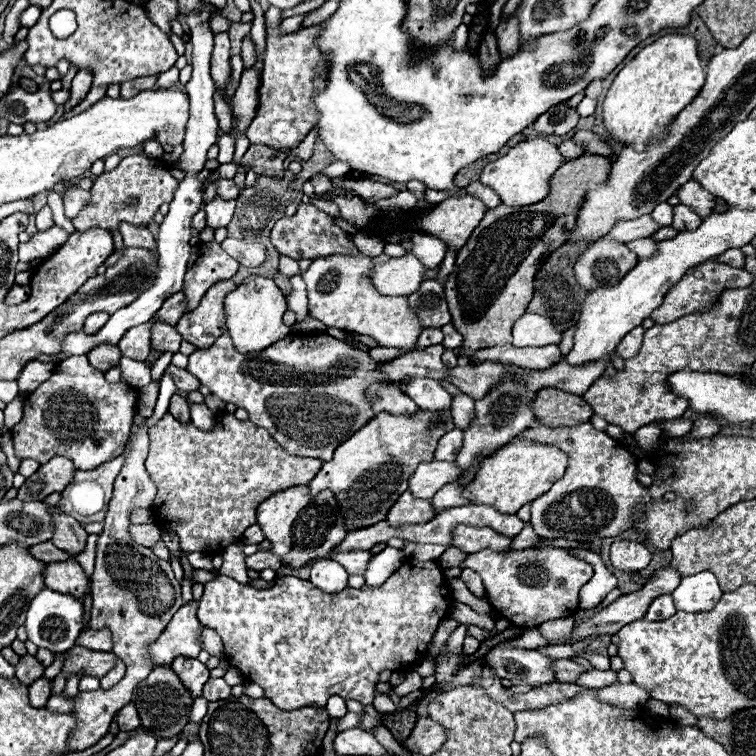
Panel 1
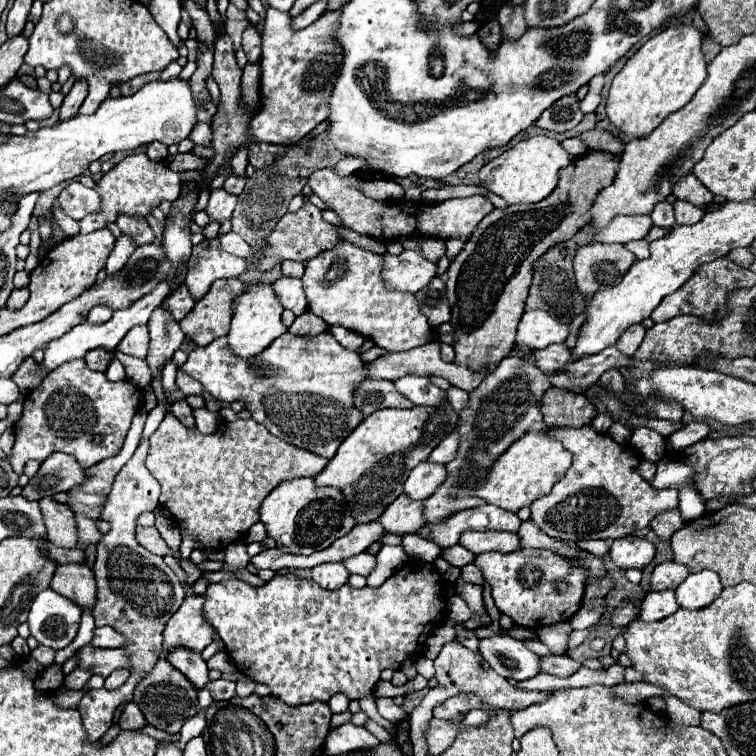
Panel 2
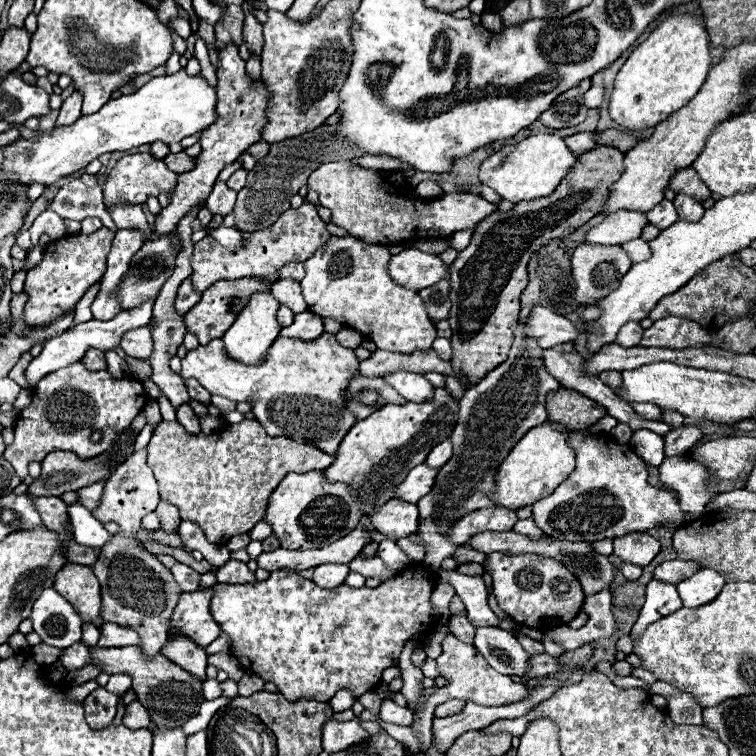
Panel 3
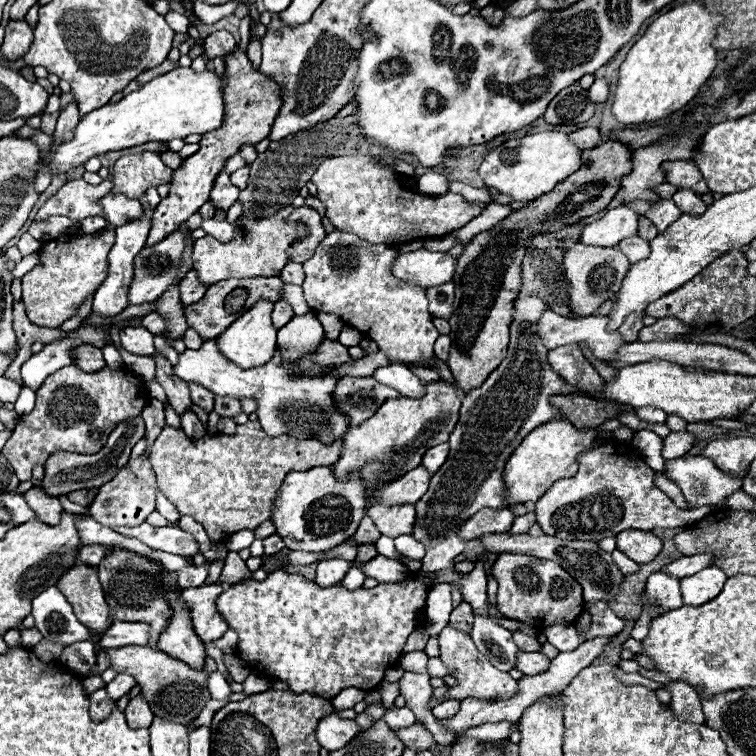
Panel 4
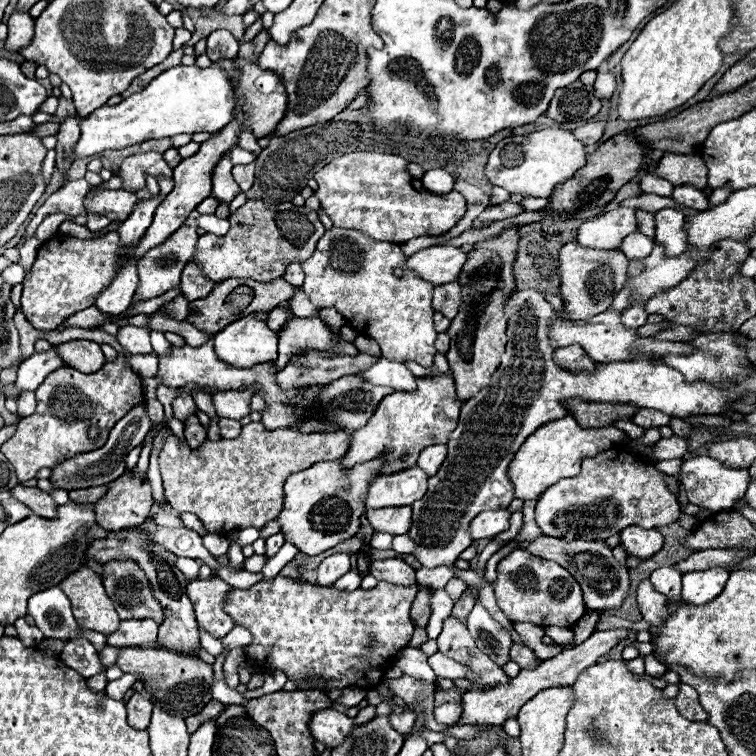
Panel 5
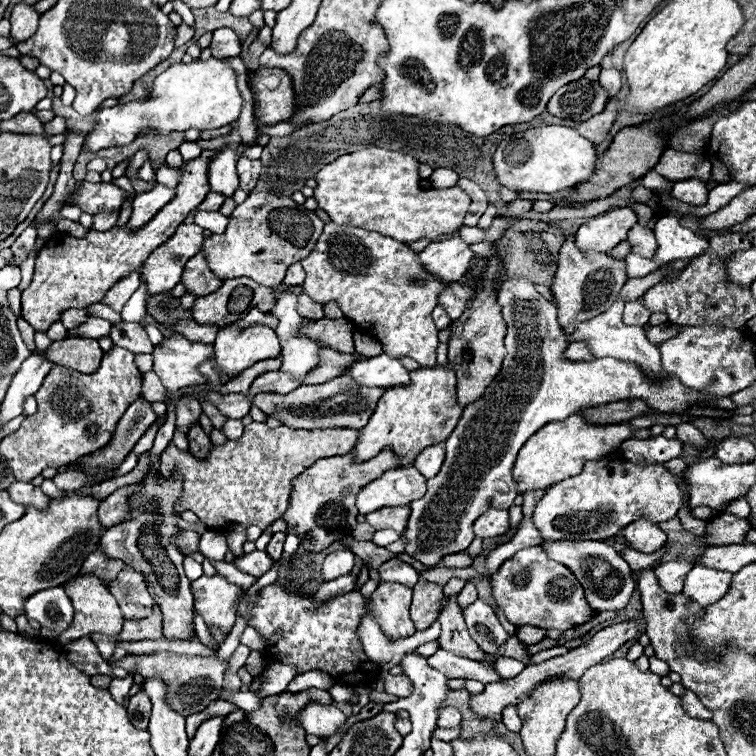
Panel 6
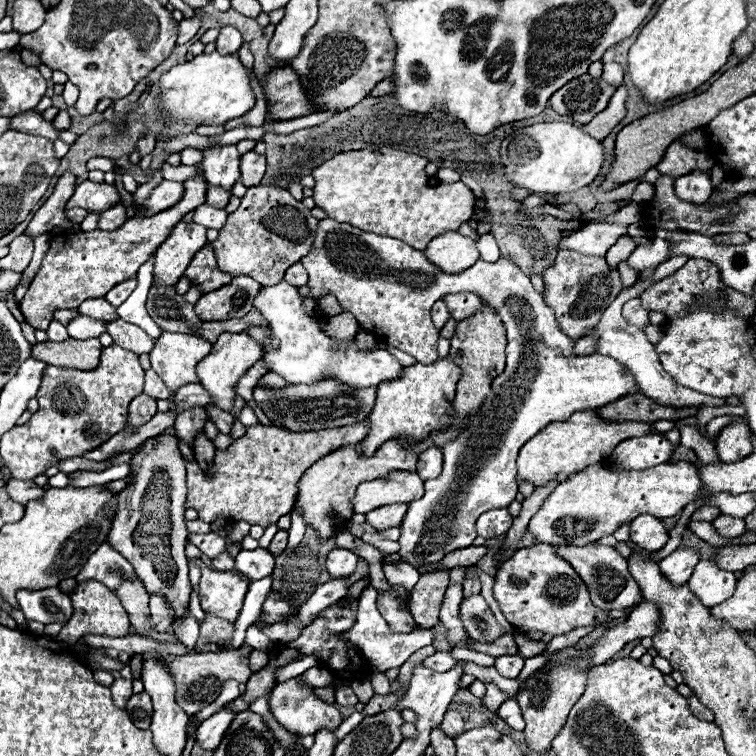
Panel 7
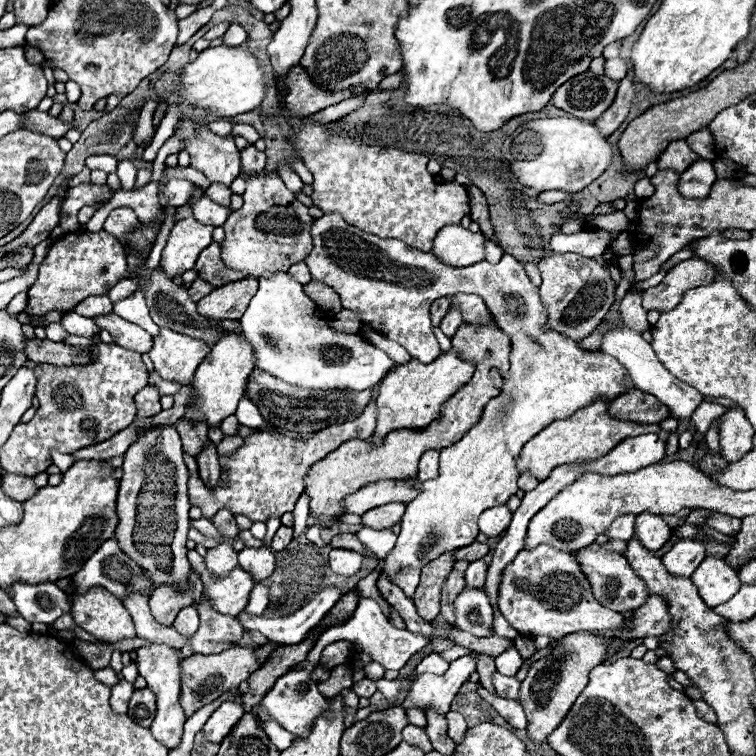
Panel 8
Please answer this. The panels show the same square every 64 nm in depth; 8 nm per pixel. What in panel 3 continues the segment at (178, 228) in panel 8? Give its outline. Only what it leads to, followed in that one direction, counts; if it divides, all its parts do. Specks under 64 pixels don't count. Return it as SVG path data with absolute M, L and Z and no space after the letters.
M162 236L144 246L134 254L130 270L118 284L116 300L122 308L134 308L140 300L154 298L162 284L172 274L176 252L170 236Z

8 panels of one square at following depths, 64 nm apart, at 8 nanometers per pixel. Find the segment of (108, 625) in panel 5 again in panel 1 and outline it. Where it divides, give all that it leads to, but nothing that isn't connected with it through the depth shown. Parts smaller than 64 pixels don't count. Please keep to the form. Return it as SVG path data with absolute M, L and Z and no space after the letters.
M76 560L50 562L44 568L44 584L46 588L56 588L58 592L68 592L70 596L84 598L90 580L84 576L80 564Z

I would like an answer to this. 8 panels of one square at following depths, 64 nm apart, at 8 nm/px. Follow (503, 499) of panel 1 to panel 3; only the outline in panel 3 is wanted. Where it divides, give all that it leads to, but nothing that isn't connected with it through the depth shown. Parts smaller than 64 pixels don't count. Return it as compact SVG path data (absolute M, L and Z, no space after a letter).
M546 422L524 434L524 438L502 460L496 472L496 488L490 494L490 498L496 500L494 504L504 504L504 508L512 508L516 512L518 508L530 506L536 500L548 496L556 484L568 478L568 472L574 468L574 452L566 446L566 430L568 428L560 424Z

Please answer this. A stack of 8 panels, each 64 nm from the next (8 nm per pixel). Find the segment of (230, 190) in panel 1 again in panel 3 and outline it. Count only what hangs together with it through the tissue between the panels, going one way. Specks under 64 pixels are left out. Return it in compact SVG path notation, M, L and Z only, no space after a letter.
M236 170L236 172L228 178L228 182L226 182L228 188L232 188L232 190L236 190L236 192L238 192L240 188L244 188L244 184L246 184L246 174L248 174L246 170Z

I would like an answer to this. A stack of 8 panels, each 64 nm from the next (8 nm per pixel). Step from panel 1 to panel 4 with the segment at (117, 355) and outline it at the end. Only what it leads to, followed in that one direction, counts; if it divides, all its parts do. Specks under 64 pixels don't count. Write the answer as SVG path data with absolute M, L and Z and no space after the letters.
M84 344L76 350L76 364L84 368L84 372L96 372L100 368L106 368L106 362L102 358L102 350L90 344Z

